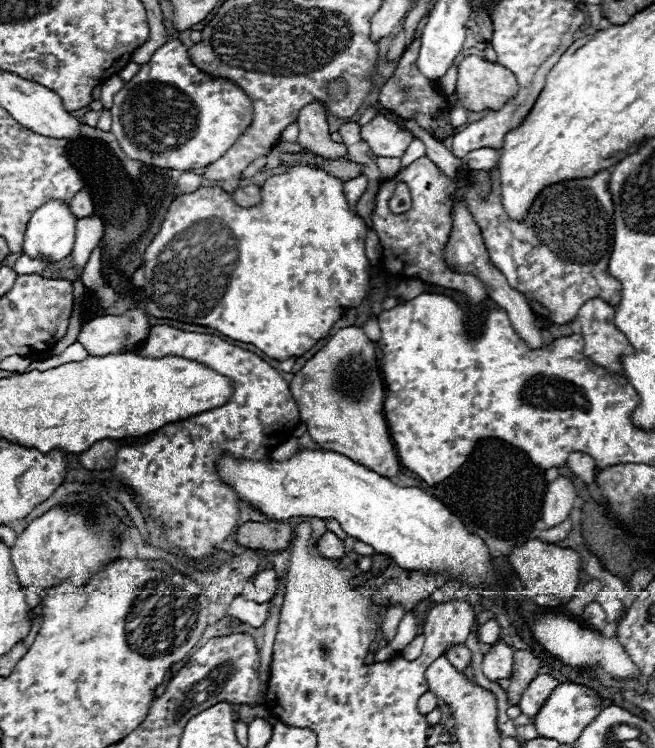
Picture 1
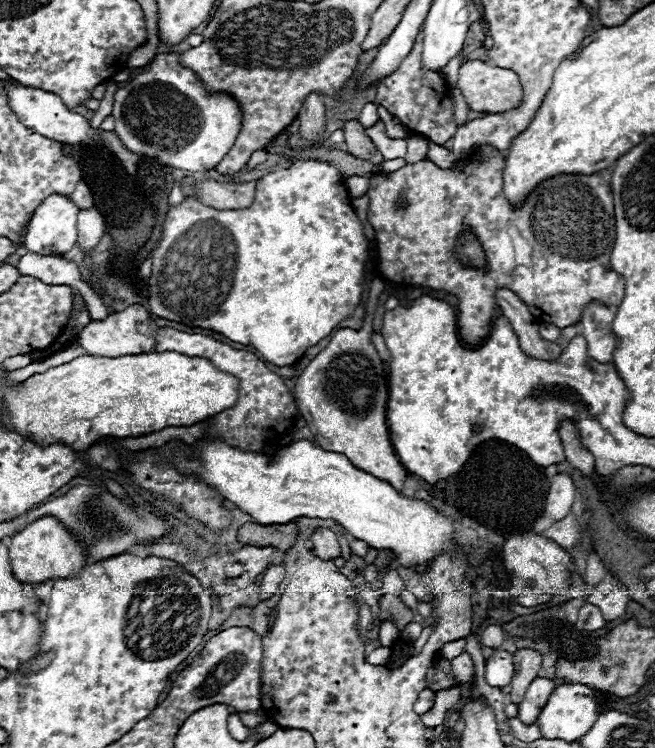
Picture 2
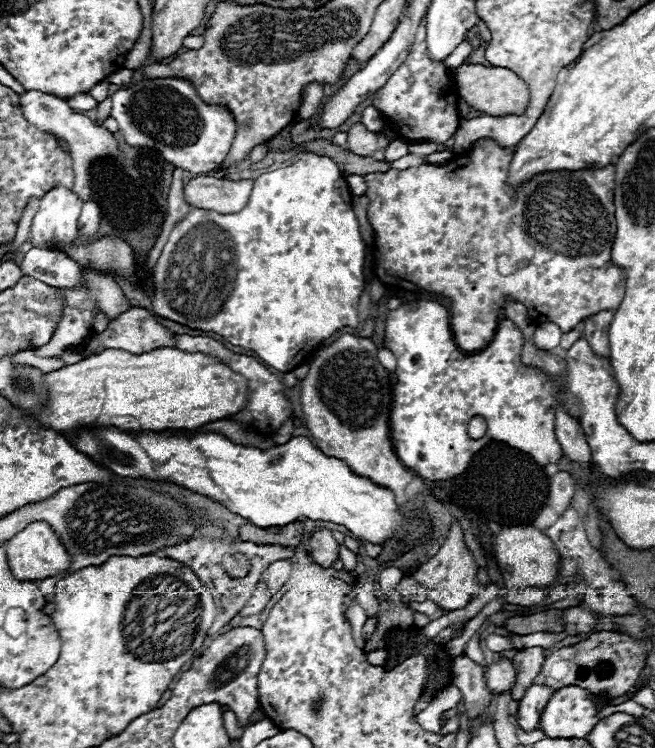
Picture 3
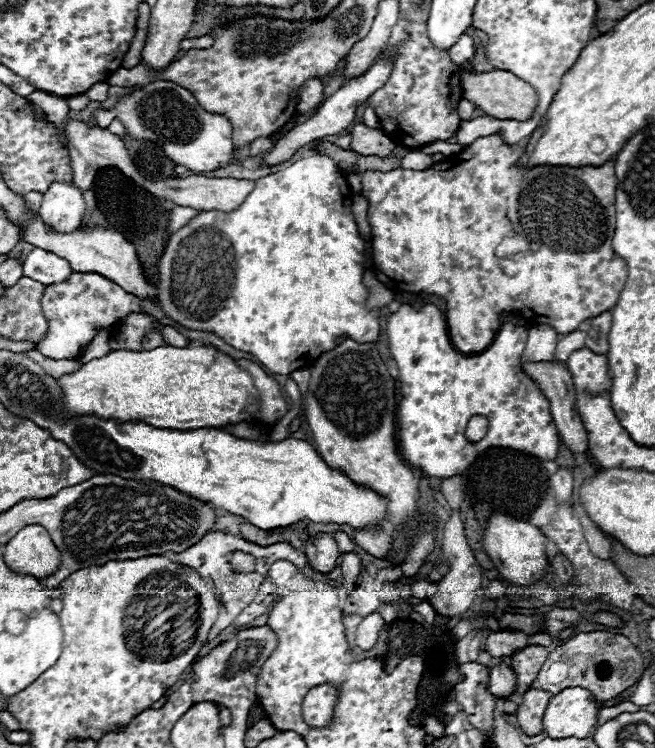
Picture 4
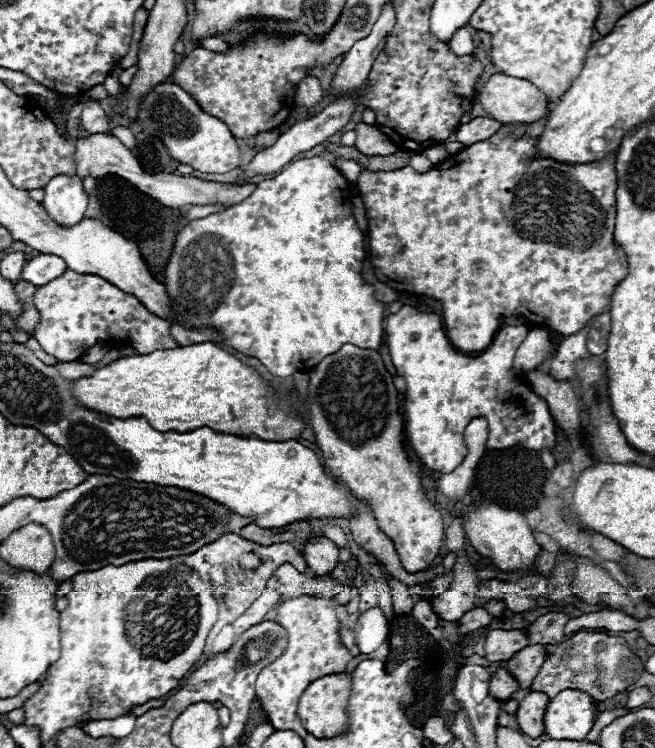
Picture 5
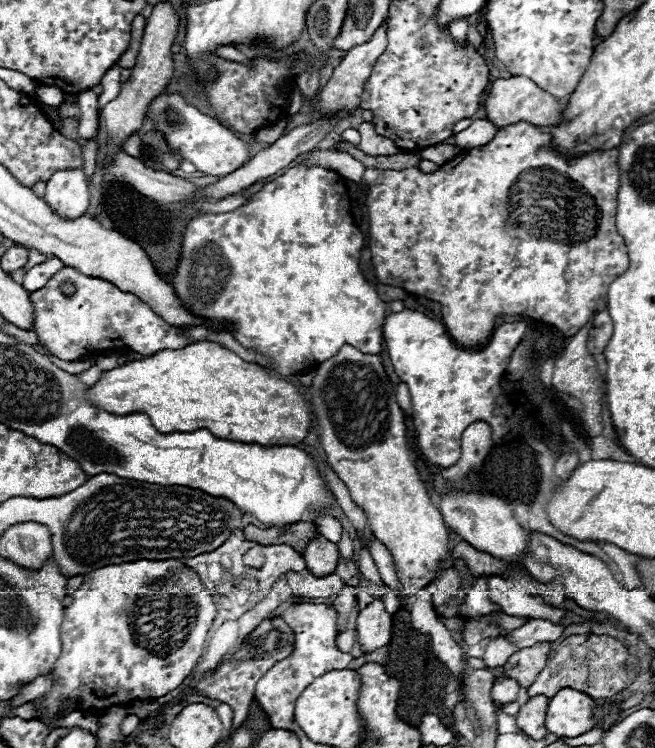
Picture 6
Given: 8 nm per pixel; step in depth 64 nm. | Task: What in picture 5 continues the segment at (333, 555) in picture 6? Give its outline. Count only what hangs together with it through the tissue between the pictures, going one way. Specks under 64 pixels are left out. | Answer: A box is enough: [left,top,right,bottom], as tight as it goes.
[302,536,338,576]

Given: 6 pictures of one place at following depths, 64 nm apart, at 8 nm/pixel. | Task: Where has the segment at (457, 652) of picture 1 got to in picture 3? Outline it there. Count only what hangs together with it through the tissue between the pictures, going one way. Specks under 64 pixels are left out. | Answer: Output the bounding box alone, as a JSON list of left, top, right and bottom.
[452,656,490,718]

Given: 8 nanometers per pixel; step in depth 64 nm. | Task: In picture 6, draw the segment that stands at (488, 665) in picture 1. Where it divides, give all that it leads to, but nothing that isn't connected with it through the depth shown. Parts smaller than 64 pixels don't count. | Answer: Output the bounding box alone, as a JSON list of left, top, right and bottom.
[492,676,520,704]

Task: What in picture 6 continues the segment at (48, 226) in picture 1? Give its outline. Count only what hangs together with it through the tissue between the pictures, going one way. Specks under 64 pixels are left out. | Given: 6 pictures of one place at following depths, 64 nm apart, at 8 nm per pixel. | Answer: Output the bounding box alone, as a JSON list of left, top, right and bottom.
[46,168,88,218]

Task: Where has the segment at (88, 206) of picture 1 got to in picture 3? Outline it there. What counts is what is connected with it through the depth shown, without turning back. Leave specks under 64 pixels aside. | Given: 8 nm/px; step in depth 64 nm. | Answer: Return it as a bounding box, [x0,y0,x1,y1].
[18,90,120,202]

